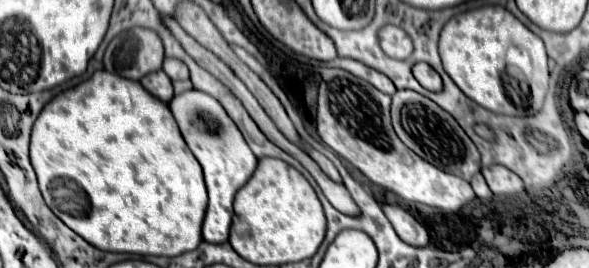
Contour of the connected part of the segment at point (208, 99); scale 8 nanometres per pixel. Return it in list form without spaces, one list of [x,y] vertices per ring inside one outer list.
[[[191,89],[181,95],[175,95],[169,107],[179,123],[183,139],[187,141],[191,153],[197,157],[205,173],[205,185],[209,191],[209,207],[203,221],[203,239],[209,243],[225,243],[229,239],[229,227],[233,217],[233,197],[239,191],[239,187],[243,187],[253,175],[257,167],[257,157],[245,143],[233,119],[225,113],[223,105],[215,97],[203,91]]]

